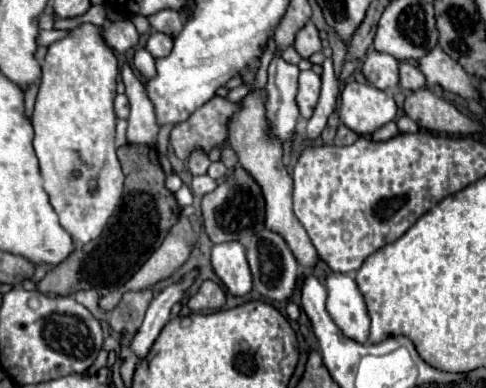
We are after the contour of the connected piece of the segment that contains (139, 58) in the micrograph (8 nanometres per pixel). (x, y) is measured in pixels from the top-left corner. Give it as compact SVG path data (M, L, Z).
M139 48L133 56L133 66L139 70L139 74L143 78L151 78L151 74L155 74L155 58L145 50L145 48Z

